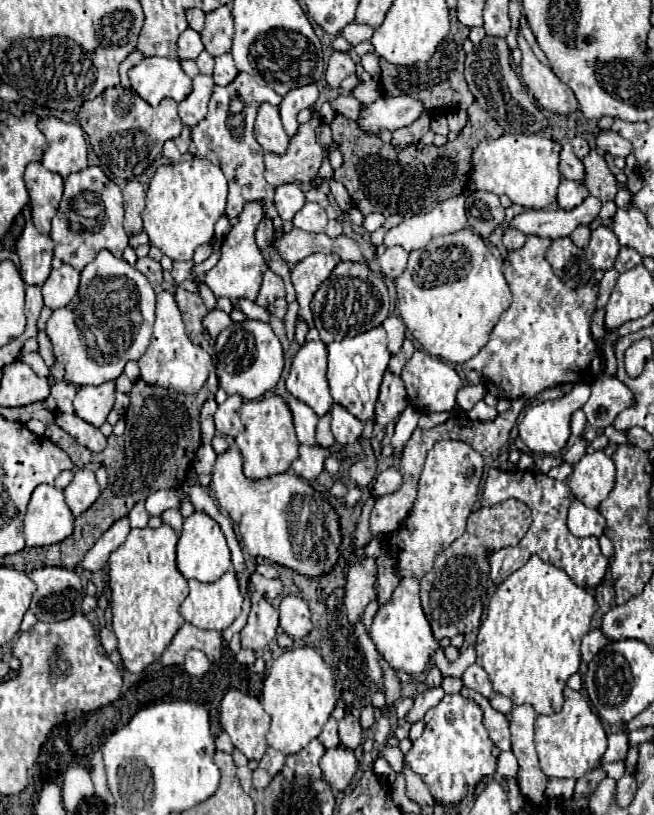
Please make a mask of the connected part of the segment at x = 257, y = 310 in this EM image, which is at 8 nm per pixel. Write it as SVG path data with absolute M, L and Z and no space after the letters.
M240 299L238 301L238 308L245 314L248 319L259 320L265 323L269 323L270 313L269 311L256 303L246 299Z

